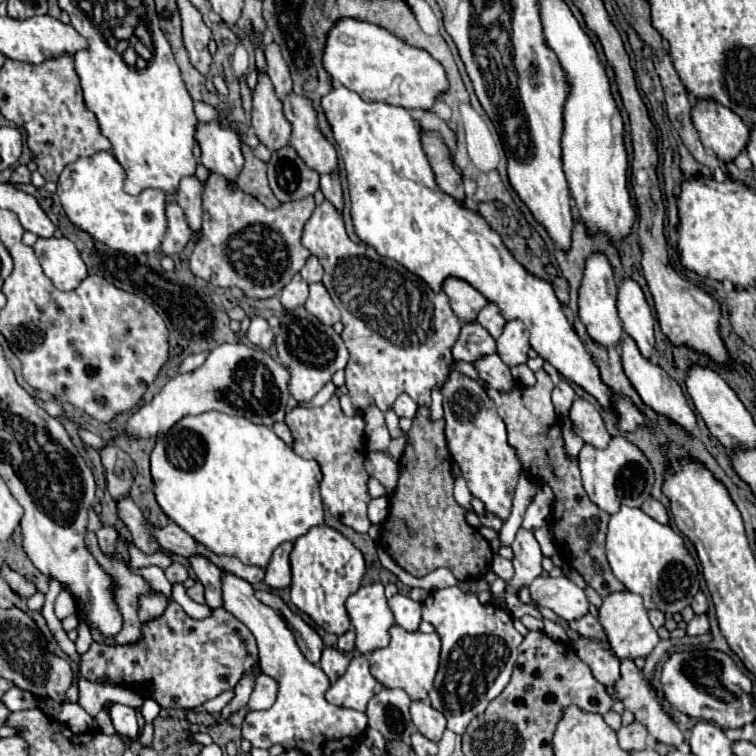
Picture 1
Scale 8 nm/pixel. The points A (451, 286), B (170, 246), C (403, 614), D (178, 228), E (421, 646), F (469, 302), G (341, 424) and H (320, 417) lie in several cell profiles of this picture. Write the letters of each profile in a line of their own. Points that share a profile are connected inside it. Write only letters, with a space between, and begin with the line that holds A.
A F
B D
C
E
G H

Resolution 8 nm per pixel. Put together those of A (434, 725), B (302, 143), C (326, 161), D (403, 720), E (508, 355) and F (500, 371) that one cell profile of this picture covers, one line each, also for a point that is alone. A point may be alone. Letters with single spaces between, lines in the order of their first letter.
A
B C
D
E
F

